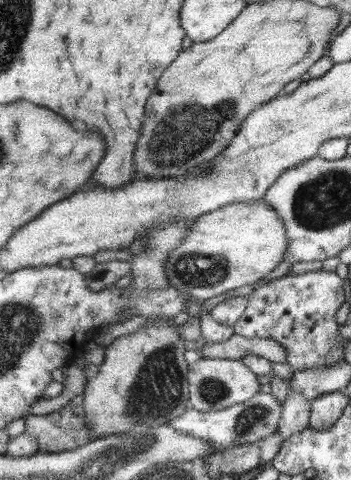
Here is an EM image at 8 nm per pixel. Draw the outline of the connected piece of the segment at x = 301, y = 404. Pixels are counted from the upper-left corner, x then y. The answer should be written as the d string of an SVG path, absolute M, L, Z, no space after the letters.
M290 392L284 402L284 414L282 415L281 427L284 440L292 434L302 432L309 426L309 416L312 414L313 402L304 393Z

